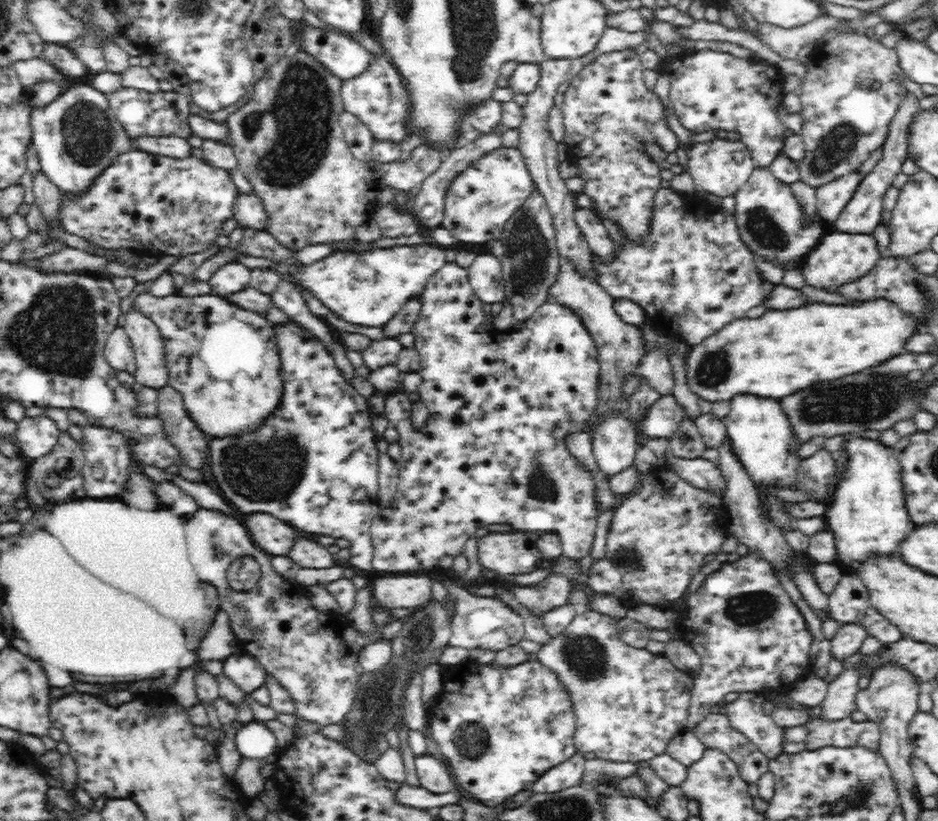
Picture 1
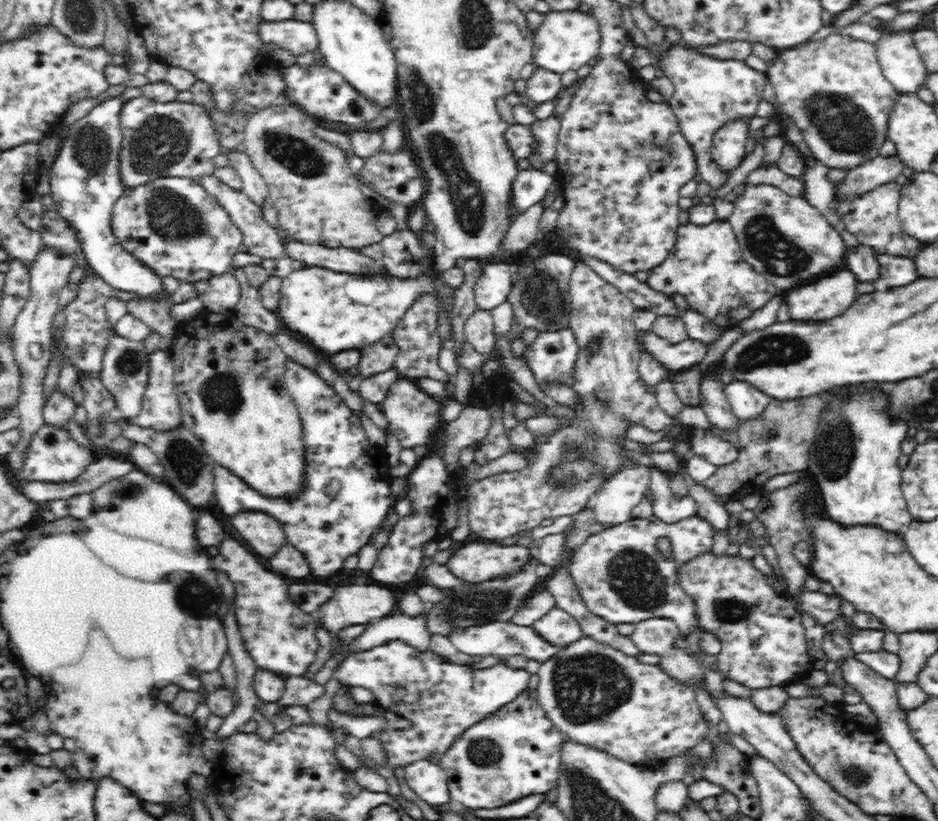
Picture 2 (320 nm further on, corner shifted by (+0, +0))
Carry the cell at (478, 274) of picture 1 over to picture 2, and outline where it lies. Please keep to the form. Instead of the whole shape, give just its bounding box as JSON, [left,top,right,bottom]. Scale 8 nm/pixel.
[474,262,514,311]

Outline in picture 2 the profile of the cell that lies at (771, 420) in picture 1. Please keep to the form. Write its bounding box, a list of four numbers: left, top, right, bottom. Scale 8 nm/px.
[724,381,771,423]

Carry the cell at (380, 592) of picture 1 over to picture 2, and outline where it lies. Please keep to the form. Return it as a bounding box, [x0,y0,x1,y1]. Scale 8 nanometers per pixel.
[316,583,398,638]

